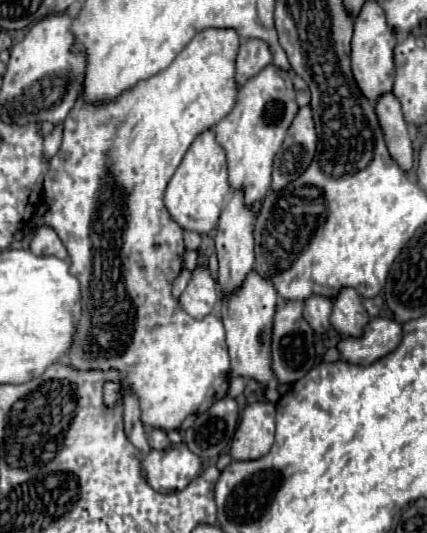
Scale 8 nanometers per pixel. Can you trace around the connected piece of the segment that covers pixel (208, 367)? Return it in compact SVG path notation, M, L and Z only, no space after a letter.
M207 29L201 31L199 35L195 35L195 39L191 39L191 43L187 43L187 47L175 57L175 61L161 71L159 75L153 75L151 79L145 79L143 83L139 83L139 87L127 91L125 95L121 95L115 103L109 105L101 105L101 107L93 107L93 105L83 105L77 103L71 109L71 115L67 115L65 123L63 123L63 143L59 153L49 161L49 169L45 175L45 193L47 193L47 213L43 215L33 215L31 225L33 229L39 227L51 227L59 239L63 241L63 245L67 247L69 253L69 261L71 261L71 275L79 279L81 283L81 319L75 327L75 335L73 335L73 343L71 349L67 353L69 365L77 371L111 371L117 369L119 373L123 373L123 377L119 381L105 381L103 387L103 403L105 407L113 407L117 405L117 401L121 401L125 397L125 393L131 393L137 397L139 401L139 409L141 409L141 423L149 425L153 429L179 429L179 425L183 423L183 419L191 413L201 413L207 407L213 405L213 401L219 401L227 395L227 387L229 387L229 355L227 355L227 345L225 345L225 329L223 323L217 315L207 315L203 319L195 319L189 313L185 313L179 305L179 299L175 299L171 295L173 289L173 281L177 279L179 271L183 269L183 231L181 227L169 217L165 205L163 205L163 195L165 195L165 187L169 183L169 179L173 177L173 173L177 171L183 155L187 153L187 149L191 147L191 143L207 129L213 129L235 105L235 95L237 95L237 85L235 85L235 55L239 49L239 35L233 29Z

